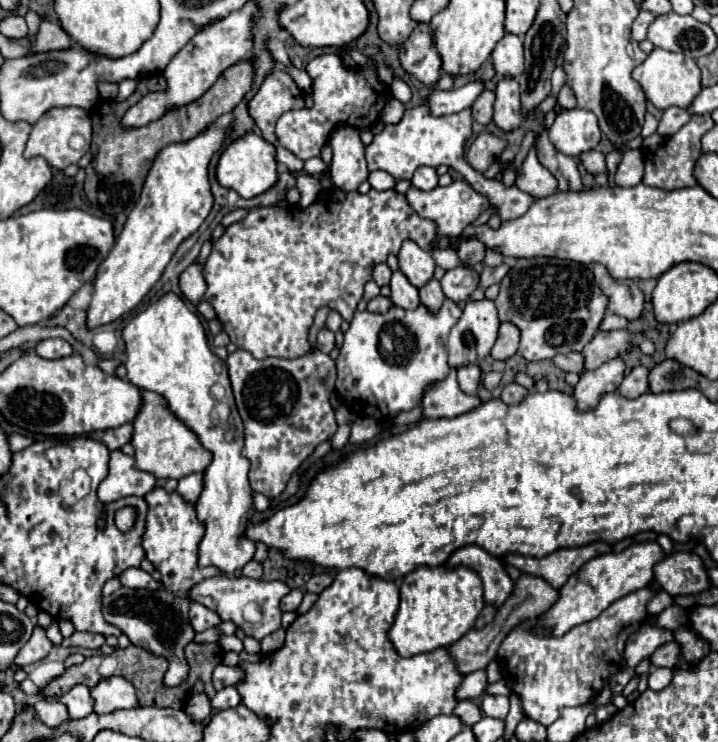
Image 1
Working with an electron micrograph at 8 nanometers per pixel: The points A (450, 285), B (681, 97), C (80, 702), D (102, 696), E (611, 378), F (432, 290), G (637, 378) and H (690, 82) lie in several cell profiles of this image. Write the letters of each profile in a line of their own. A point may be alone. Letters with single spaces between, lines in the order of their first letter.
A
B H
C
D
E
F
G

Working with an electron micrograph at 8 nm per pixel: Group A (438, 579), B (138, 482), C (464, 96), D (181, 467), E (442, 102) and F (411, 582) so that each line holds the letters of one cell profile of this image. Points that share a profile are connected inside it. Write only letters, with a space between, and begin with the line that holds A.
A F
B
C E
D

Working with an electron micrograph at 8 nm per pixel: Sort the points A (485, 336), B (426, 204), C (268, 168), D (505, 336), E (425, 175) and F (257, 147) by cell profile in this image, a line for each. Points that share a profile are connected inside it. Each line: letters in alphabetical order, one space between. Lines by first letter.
A
B
C F
D
E

